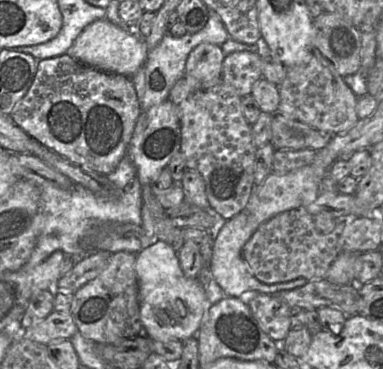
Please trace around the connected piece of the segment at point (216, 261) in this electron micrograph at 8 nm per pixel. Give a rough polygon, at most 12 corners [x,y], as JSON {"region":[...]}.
{"region":[[241,211],[214,241],[206,287],[210,305],[246,300],[307,284],[305,278],[265,284],[252,274],[242,248],[260,223]]}

